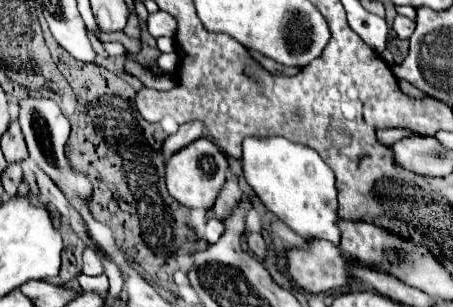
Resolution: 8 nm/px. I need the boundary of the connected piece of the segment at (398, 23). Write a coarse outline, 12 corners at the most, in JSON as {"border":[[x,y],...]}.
{"border":[[397,16],[393,30],[397,38],[409,38],[415,30],[415,22]]}

